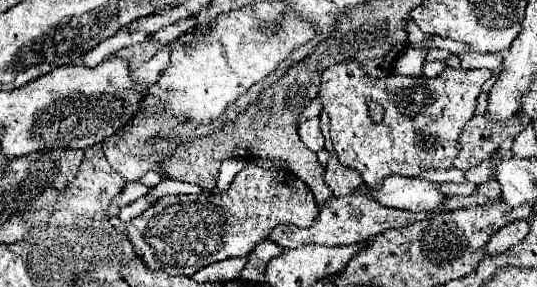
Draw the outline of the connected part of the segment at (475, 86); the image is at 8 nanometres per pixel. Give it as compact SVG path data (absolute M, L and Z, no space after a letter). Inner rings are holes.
M352 60L338 66L334 64L324 70L320 78L318 98L322 110L330 116L330 136L338 159L344 166L358 170L368 186L376 186L380 180L392 174L418 176L426 170L450 170L452 156L456 156L456 140L460 136L460 128L474 116L476 98L482 92L482 84L490 76L490 70L448 68L436 78L410 78L400 74L392 74L388 78L370 78L364 76L362 64ZM370 102L376 102L384 108L382 122L373 122L368 110Z

